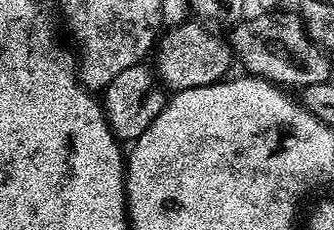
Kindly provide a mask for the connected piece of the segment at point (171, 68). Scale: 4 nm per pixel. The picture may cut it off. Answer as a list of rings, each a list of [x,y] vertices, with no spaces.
[[[187,21],[180,27],[169,28],[161,36],[156,47],[156,74],[171,92],[221,83],[231,74],[232,48],[229,42],[205,26],[209,27],[202,21]]]

